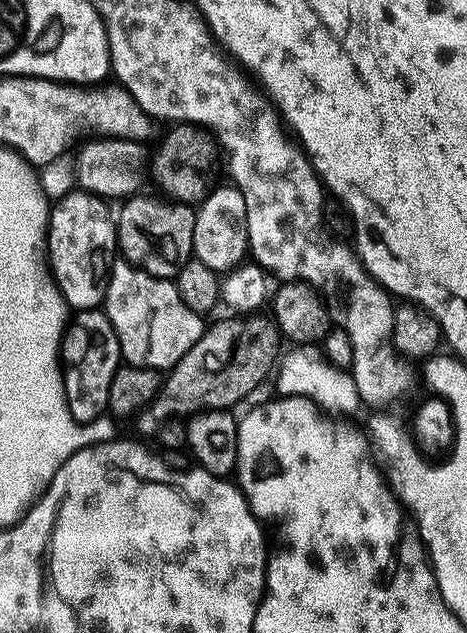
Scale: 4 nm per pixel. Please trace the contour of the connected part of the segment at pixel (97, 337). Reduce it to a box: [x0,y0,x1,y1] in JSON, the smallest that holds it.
[61,310,121,423]

